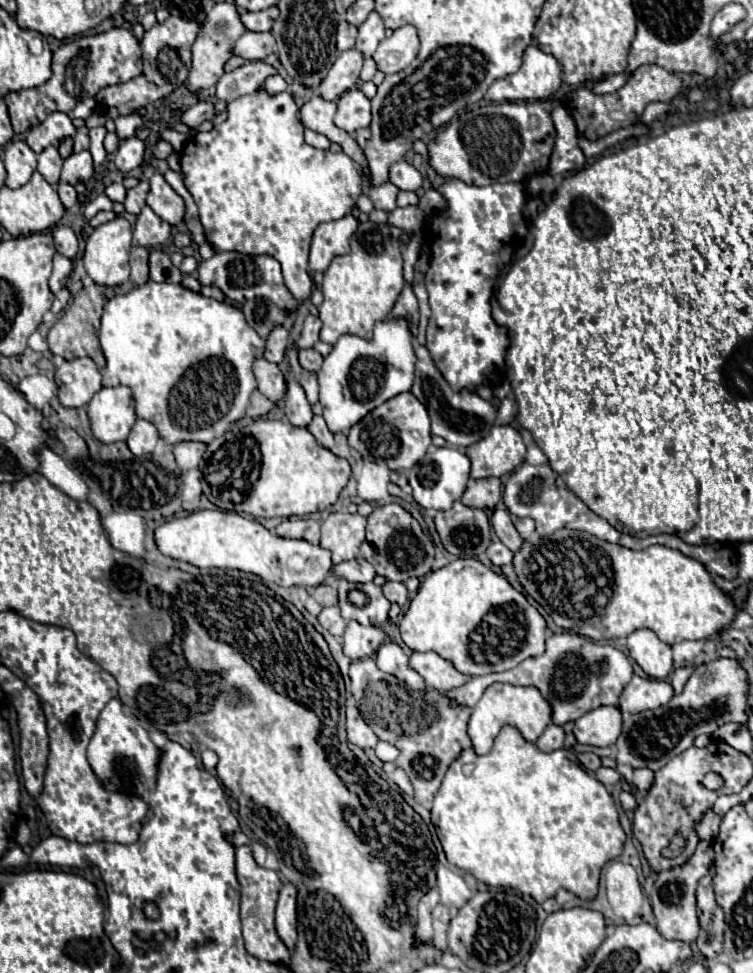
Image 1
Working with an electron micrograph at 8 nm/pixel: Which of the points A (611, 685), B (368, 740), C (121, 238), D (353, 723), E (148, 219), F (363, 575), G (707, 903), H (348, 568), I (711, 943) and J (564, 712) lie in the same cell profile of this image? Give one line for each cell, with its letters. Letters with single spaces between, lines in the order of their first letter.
A J
B D
C
E
F H
G I

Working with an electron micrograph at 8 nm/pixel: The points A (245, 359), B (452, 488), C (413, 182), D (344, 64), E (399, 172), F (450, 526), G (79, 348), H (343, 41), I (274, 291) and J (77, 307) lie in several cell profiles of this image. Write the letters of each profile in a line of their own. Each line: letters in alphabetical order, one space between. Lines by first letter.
A
B
C E
D
F
G J
H
I

